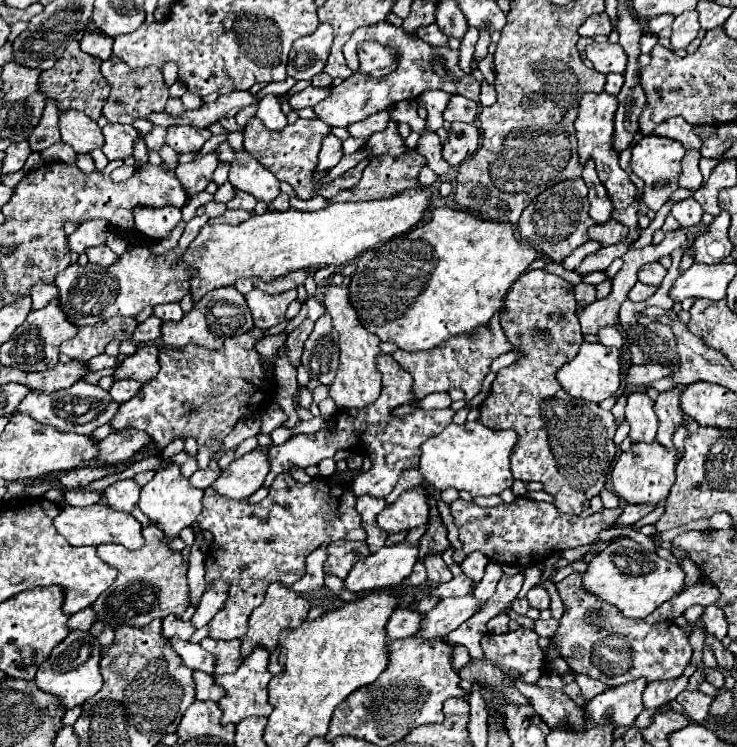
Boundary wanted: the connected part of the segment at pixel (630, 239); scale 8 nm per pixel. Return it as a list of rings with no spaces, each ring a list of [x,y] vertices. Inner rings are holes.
[[[641,228],[631,230],[625,242],[615,244],[615,246],[605,246],[605,248],[601,248],[597,254],[587,256],[587,258],[583,260],[583,264],[581,264],[575,272],[583,276],[583,274],[589,274],[589,272],[595,272],[595,270],[607,270],[609,264],[611,264],[615,258],[621,258],[639,236],[641,236]]]

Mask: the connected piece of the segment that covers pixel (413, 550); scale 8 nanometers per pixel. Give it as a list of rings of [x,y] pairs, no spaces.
[[[397,542],[359,560],[345,578],[345,590],[373,592],[407,578],[417,562],[417,544]]]

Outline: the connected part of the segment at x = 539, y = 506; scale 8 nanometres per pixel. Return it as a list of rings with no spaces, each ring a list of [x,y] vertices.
[[[459,498],[449,508],[451,508],[453,522],[459,528],[461,548],[453,552],[453,560],[457,564],[461,564],[467,554],[479,550],[499,564],[515,564],[517,568],[537,566],[547,556],[559,550],[597,542],[599,532],[613,528],[621,512],[621,508],[615,508],[615,510],[603,510],[593,516],[581,518],[581,516],[555,512],[553,504],[535,502],[529,498],[515,498],[511,504],[501,504],[495,508],[481,508],[475,502],[465,502]]]

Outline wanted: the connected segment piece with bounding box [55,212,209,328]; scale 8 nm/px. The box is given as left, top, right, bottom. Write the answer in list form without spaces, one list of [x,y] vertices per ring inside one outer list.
[[[203,212],[193,220],[189,220],[179,240],[179,246],[169,254],[155,256],[149,248],[133,246],[125,254],[121,254],[111,268],[95,268],[95,264],[67,266],[55,278],[55,284],[59,288],[61,308],[67,314],[67,318],[81,328],[81,326],[97,324],[99,320],[111,316],[137,316],[145,306],[181,302],[181,298],[189,294],[189,278],[195,274],[193,268],[187,268],[187,264],[183,264],[181,256],[189,248],[191,240],[199,234],[199,230],[207,224],[207,220],[209,216]]]

